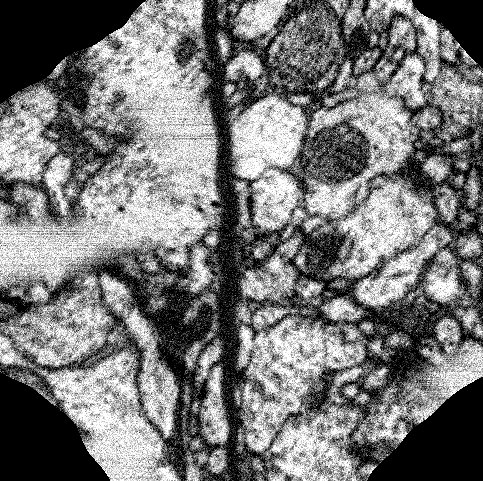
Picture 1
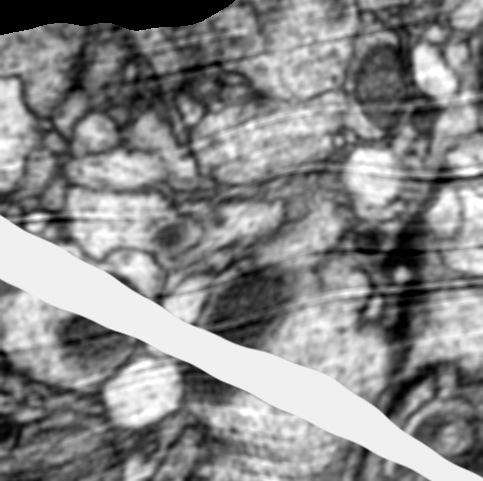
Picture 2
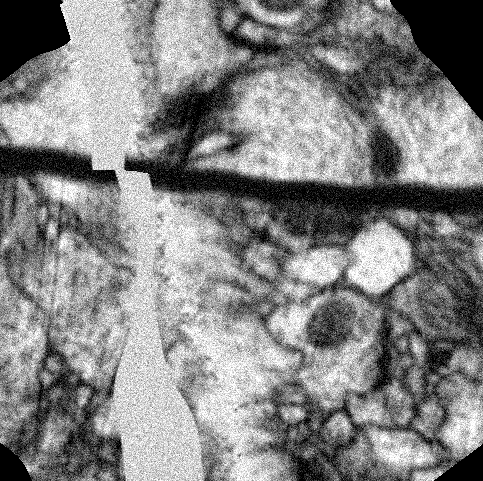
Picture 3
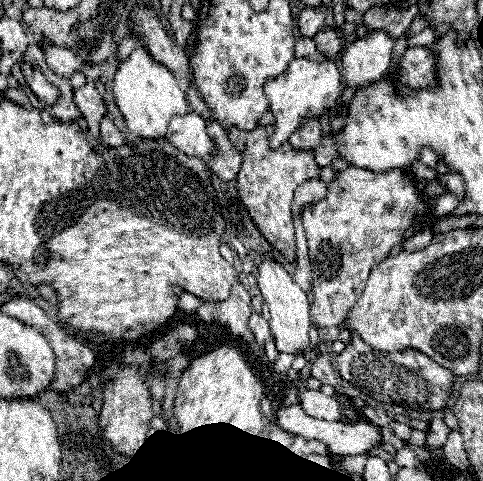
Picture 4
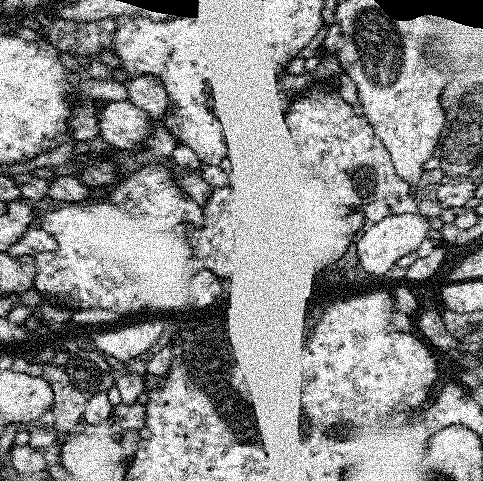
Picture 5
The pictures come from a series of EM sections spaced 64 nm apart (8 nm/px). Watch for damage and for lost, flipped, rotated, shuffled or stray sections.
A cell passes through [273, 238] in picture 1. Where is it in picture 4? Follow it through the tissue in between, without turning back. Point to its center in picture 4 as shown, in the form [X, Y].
[226, 162]

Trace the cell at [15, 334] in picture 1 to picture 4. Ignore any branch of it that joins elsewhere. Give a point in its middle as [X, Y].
[126, 418]

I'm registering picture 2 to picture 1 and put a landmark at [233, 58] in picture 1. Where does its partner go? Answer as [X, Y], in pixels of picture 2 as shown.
[144, 477]

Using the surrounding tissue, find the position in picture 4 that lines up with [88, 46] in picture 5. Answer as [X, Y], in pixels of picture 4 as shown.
[448, 0]

